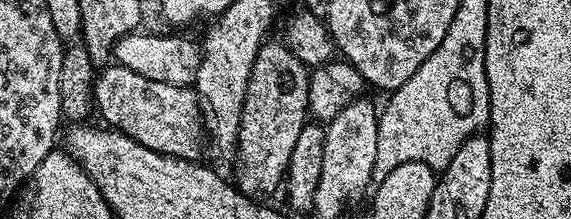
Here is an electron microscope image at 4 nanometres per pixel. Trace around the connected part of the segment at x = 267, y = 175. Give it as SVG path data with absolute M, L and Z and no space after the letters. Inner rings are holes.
M271 41L263 42L262 48L256 53L256 61L252 65L252 73L250 74L250 80L248 81L248 89L246 90L246 96L244 97L244 105L242 106L242 112L240 113L240 121L238 122L238 142L236 144L236 156L238 160L234 163L234 175L232 174L233 182L236 184L239 191L244 195L249 195L251 199L257 199L259 201L265 200L265 195L270 195L274 190L283 186L286 178L286 170L290 164L290 158L292 157L292 149L296 145L297 139L300 137L300 129L304 129L304 125L308 122L308 112L310 106L308 105L308 85L310 84L310 71L300 61L300 57L296 57L296 53L292 53L292 49L285 42L282 43L270 43Z

